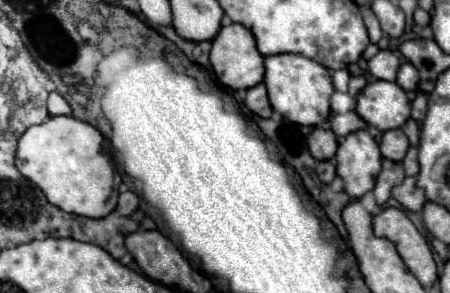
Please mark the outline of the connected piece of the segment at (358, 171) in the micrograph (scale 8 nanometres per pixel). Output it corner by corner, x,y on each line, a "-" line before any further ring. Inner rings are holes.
364,129
342,139
336,151
336,175
344,181
344,191
352,199
360,199
374,189
380,169
380,147

